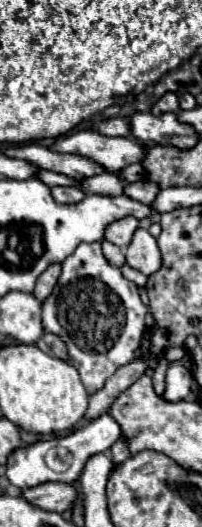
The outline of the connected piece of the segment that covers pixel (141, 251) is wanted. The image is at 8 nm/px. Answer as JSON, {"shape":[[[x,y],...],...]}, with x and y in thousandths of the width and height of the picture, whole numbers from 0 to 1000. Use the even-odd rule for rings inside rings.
{"shape":[[[678,433],[639,467],[619,471],[619,497],[718,524],[777,516],[797,509],[797,478],[777,455],[728,436]]]}

